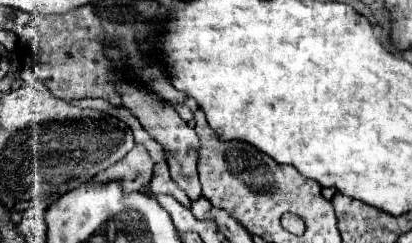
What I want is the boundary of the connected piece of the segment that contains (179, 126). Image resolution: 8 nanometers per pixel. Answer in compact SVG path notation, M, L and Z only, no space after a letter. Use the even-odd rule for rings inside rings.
M121 78L117 80L117 86L121 86L121 96L123 96L123 106L127 110L131 110L137 120L141 122L143 130L157 142L161 144L163 152L165 152L165 158L167 158L167 164L169 164L169 172L171 172L171 178L179 184L181 190L187 192L187 196L191 200L197 200L201 198L201 184L199 184L199 178L197 178L197 158L199 158L199 148L201 148L201 140L197 138L195 130L183 122L175 108L169 106L167 102L161 102L159 98L149 98L149 94L145 94L145 90L141 90L139 86L133 86L133 84L127 84L123 82Z

